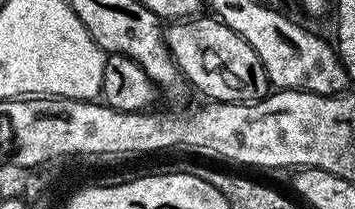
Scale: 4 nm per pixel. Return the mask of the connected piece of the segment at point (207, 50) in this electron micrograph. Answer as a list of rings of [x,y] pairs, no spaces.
[[[194,16],[188,20],[177,20],[170,25],[173,27],[165,30],[165,43],[169,46],[173,63],[177,65],[180,77],[184,81],[186,78],[199,93],[206,94],[204,96],[206,99],[215,102],[257,102],[260,98],[264,98],[271,90],[269,77],[259,56],[255,56],[251,44],[247,44],[243,36],[231,32],[227,24],[218,22],[216,17],[205,17]]]

